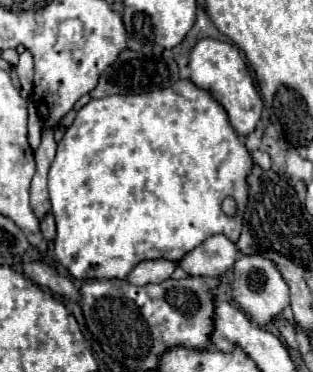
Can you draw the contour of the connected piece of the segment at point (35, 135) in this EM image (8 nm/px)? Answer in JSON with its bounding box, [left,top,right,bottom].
[28,103,42,151]

